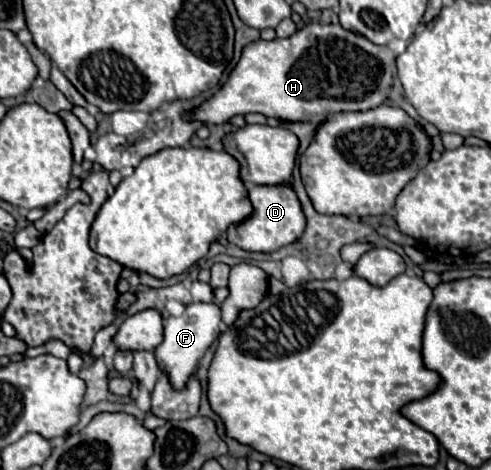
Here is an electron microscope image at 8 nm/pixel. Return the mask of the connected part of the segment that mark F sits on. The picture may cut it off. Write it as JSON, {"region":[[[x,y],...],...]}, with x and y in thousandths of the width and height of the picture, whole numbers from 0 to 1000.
{"region":[[[389,643],[377,651],[377,664],[369,677],[344,672],[336,681],[336,723],[320,736],[316,762],[328,779],[348,800],[348,817],[356,826],[373,826],[381,809],[397,796],[405,766],[413,762],[418,745],[434,732],[434,723],[450,706],[450,660],[438,643]]]}

